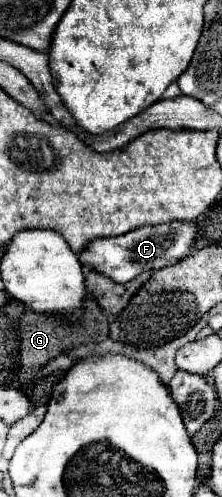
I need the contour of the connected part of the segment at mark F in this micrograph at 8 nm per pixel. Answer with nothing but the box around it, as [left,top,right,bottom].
[79,220,201,282]

